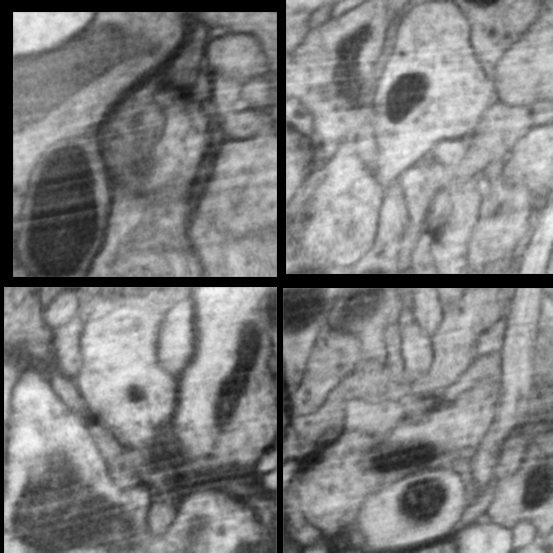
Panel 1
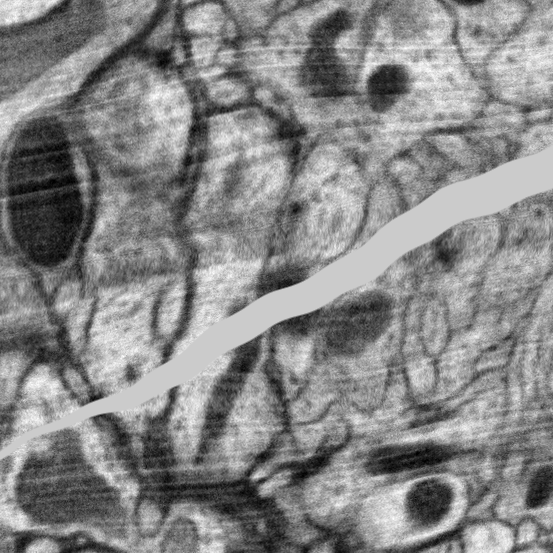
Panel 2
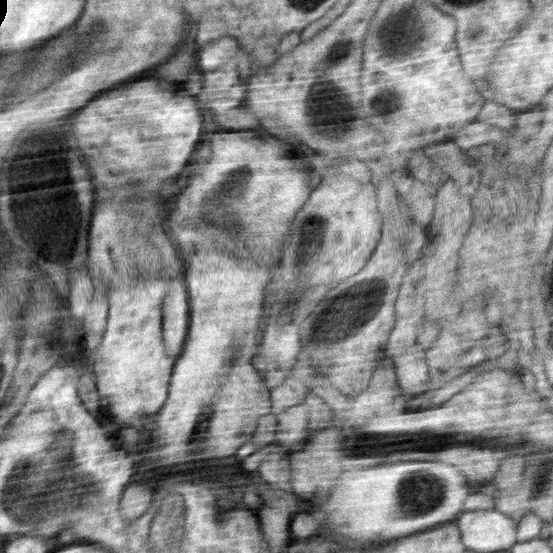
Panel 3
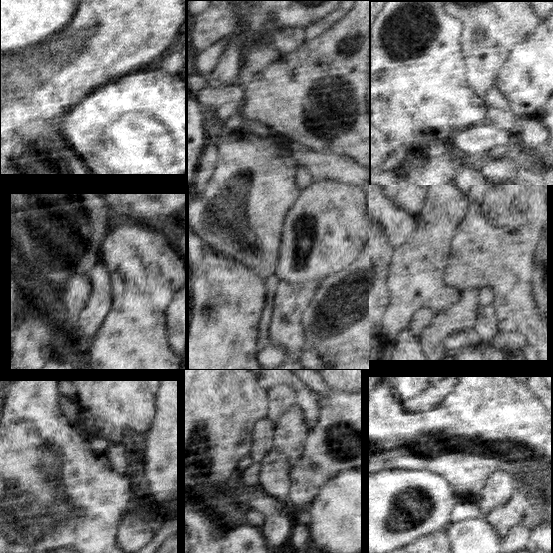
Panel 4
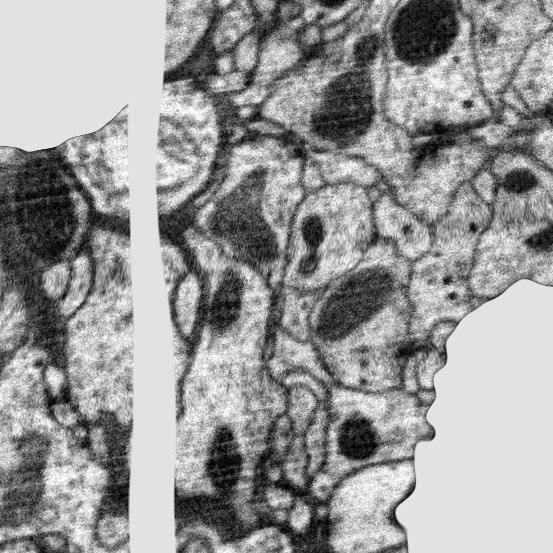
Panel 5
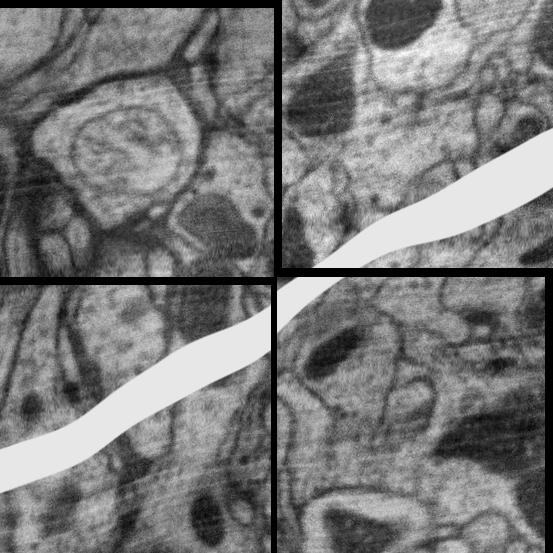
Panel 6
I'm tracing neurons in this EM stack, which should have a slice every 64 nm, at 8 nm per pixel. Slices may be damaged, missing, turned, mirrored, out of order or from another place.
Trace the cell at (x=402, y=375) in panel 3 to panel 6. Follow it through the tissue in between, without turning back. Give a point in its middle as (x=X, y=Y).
(x=408, y=402)

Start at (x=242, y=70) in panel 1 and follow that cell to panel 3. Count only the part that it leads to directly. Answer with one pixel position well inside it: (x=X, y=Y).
(x=212, y=57)

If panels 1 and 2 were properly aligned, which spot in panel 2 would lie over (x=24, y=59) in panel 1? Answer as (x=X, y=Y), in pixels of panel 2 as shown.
(x=4, y=31)

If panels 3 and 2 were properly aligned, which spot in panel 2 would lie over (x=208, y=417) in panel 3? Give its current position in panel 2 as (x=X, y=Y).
(x=216, y=432)

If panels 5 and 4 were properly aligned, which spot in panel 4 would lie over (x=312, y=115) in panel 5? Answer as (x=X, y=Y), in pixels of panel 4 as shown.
(x=297, y=117)

